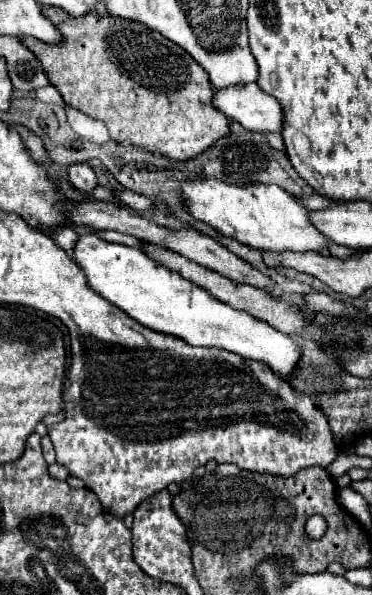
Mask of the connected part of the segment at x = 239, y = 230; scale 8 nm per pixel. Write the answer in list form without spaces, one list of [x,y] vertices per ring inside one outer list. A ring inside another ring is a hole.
[[[216,179],[184,183],[182,195],[188,203],[190,213],[216,227],[220,233],[234,237],[236,241],[250,245],[258,251],[322,251],[328,247],[330,239],[320,233],[310,221],[310,209],[306,209],[294,195],[276,185],[250,185],[236,187],[220,183]]]

